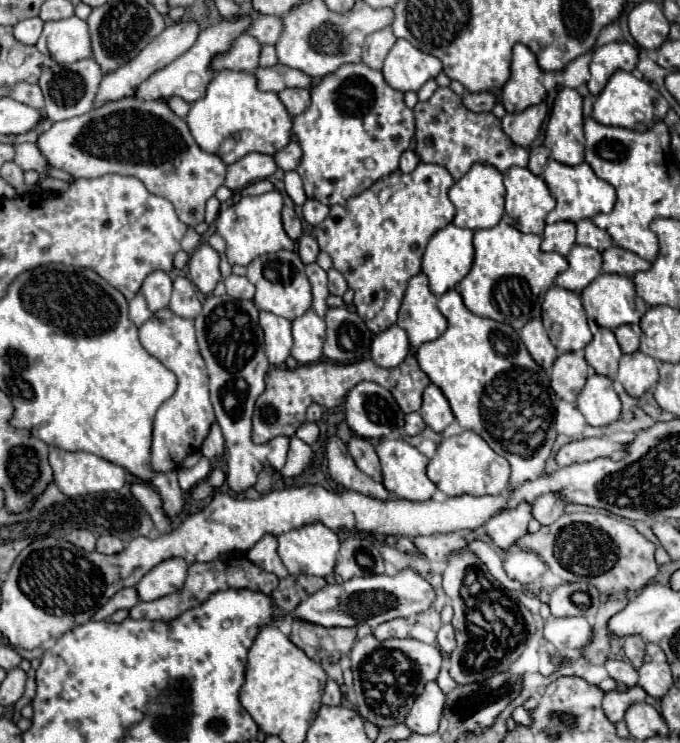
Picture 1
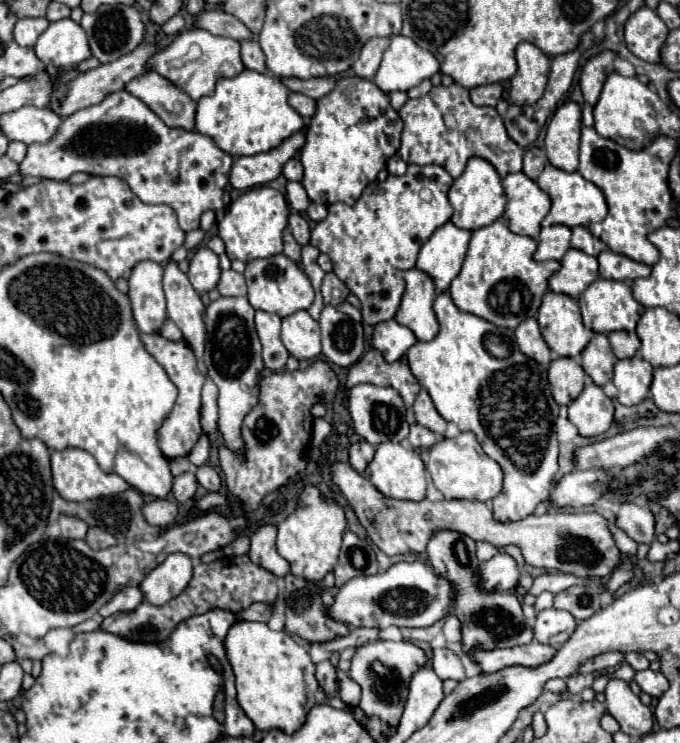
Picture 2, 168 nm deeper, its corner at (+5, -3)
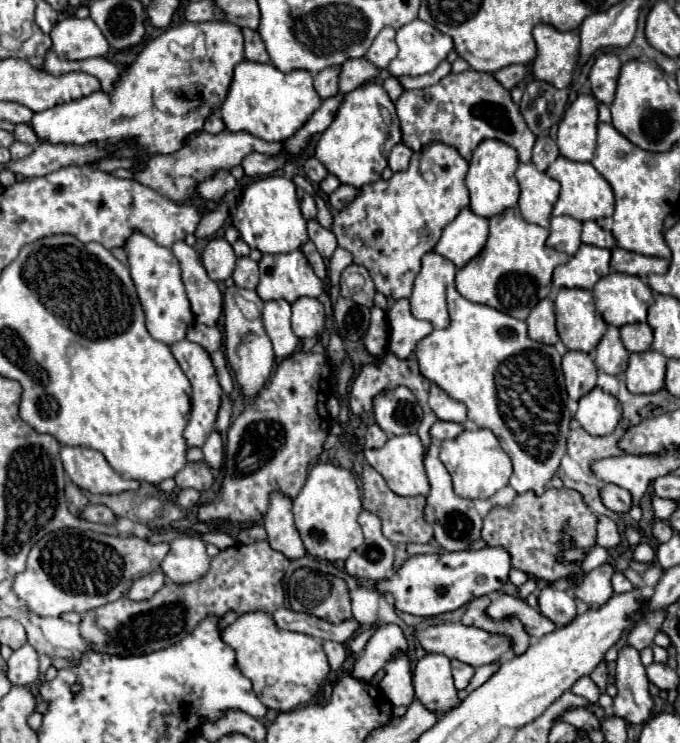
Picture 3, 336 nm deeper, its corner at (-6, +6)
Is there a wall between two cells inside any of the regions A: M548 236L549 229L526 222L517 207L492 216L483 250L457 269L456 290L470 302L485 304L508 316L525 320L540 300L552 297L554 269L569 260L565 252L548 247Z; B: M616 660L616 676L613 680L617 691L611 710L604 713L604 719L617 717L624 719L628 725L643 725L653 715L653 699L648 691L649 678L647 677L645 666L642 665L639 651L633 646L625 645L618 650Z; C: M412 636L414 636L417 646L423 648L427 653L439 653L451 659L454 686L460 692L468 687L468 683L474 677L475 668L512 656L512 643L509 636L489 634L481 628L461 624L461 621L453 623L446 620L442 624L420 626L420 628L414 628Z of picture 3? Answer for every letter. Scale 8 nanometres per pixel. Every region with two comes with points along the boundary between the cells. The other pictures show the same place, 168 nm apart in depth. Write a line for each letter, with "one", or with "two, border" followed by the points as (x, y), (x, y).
A: one
B: one
C: two, border (451, 659), (455, 658), (461, 662), (468, 663), (474, 669)

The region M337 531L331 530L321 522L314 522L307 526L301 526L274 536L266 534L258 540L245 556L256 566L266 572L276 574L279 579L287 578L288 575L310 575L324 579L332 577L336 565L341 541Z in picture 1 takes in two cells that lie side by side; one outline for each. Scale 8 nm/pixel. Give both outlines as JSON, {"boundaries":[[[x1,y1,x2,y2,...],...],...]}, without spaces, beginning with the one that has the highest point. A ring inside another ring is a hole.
{"boundaries":[[[314,522,289,530,277,536,278,555,286,566,289,575,310,575,324,579,332,577,341,541,337,531,331,530,321,522]],[[266,534,250,550,247,550,245,556,262,570,276,574,279,579,284,579,288,577,289,572,280,559,277,548,277,536]]]}

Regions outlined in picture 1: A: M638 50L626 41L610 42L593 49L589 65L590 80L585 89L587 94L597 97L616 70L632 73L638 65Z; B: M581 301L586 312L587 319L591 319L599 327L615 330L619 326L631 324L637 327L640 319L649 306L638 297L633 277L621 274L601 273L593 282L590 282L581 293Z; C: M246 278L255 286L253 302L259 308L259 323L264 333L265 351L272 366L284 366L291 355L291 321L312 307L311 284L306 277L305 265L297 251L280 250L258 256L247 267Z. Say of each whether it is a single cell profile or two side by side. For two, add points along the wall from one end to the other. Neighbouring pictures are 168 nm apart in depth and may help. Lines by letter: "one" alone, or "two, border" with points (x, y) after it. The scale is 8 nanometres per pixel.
A: one
B: one
C: two, border (259, 311), (267, 310), (290, 321)

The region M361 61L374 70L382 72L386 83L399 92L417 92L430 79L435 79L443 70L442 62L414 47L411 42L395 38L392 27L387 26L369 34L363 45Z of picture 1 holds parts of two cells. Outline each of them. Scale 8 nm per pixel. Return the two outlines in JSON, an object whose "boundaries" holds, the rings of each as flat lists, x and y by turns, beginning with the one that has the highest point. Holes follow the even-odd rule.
{"boundaries":[[[391,26,369,34,363,45,361,61,374,70,382,71,384,59,396,39]],[[396,39,384,59,382,74,394,90,417,92,430,79,435,79,443,70,442,62,414,47,411,42]]]}

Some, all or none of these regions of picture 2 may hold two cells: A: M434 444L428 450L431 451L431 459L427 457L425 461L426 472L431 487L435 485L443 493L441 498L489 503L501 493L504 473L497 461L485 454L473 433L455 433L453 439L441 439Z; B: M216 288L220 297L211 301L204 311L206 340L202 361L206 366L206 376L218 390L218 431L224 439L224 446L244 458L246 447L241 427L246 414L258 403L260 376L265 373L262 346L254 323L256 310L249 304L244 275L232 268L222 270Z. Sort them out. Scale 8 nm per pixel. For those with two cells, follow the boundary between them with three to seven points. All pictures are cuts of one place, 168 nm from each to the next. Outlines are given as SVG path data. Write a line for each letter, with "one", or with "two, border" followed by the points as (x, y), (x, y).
A: one
B: two, border (220, 296), (245, 296), (247, 298)

